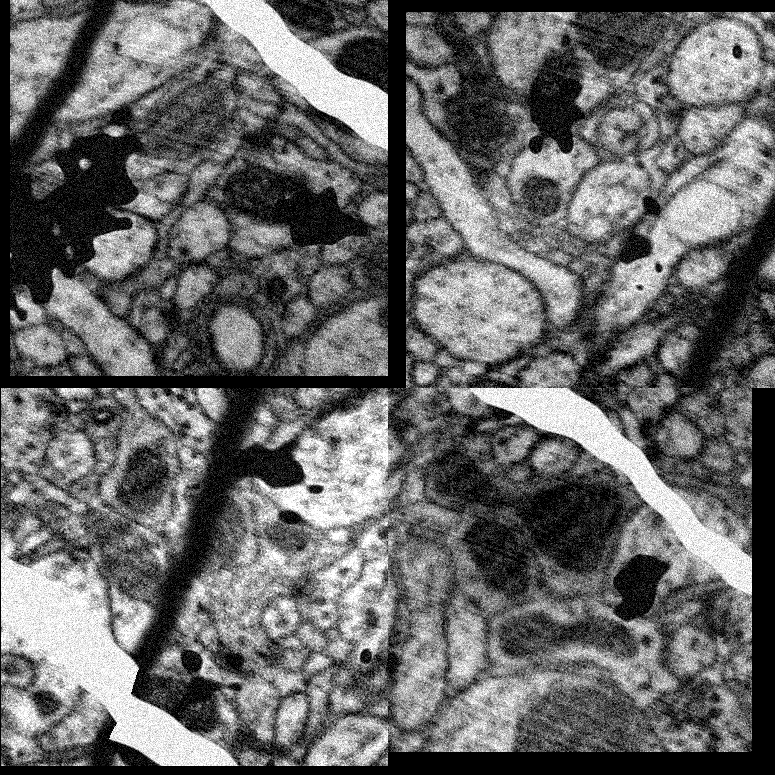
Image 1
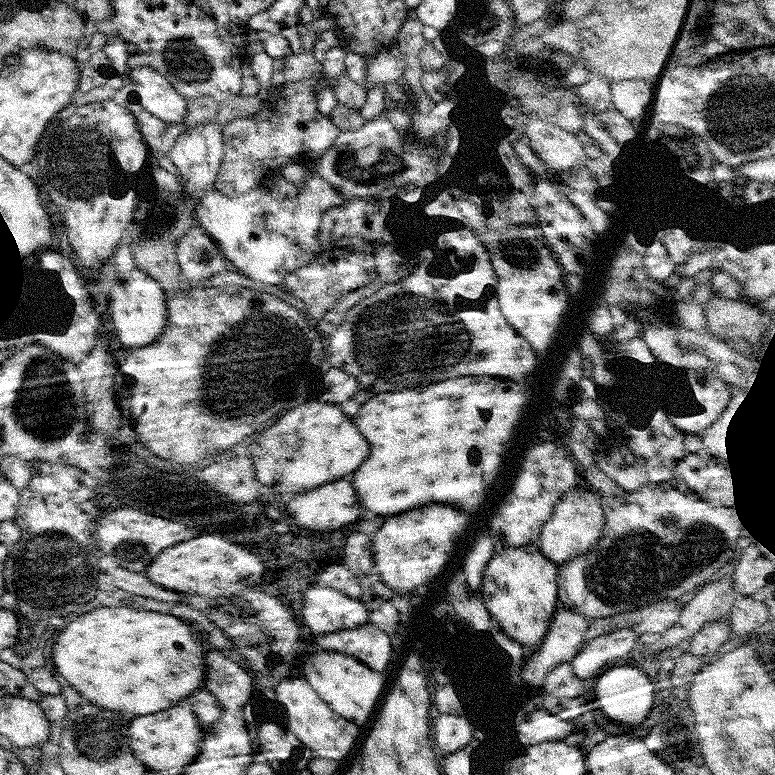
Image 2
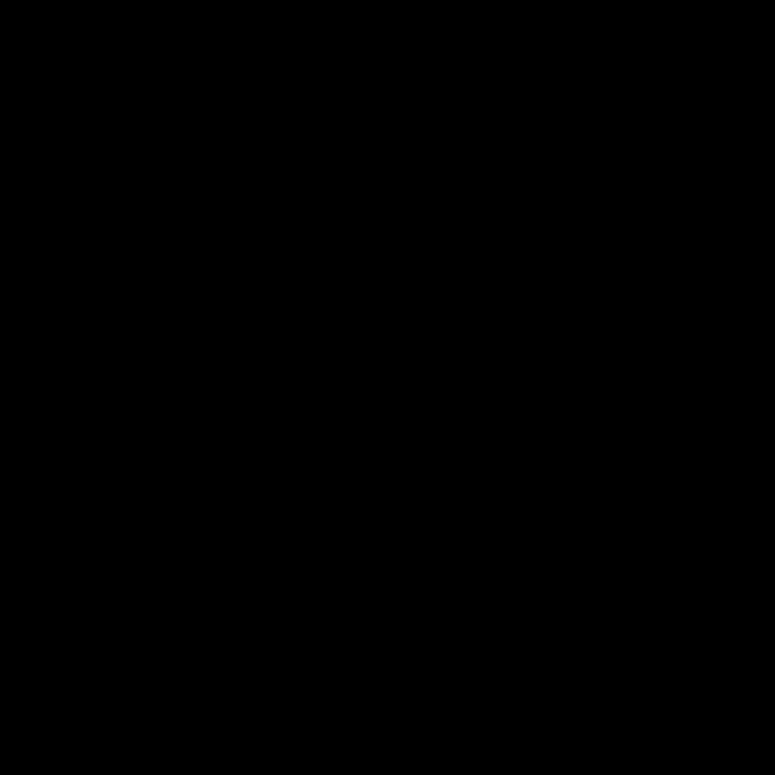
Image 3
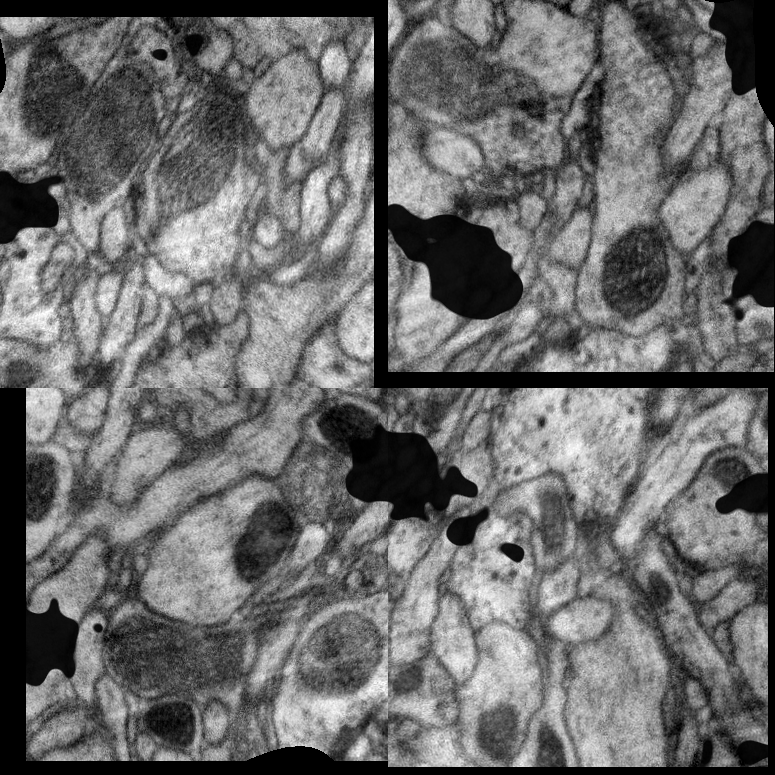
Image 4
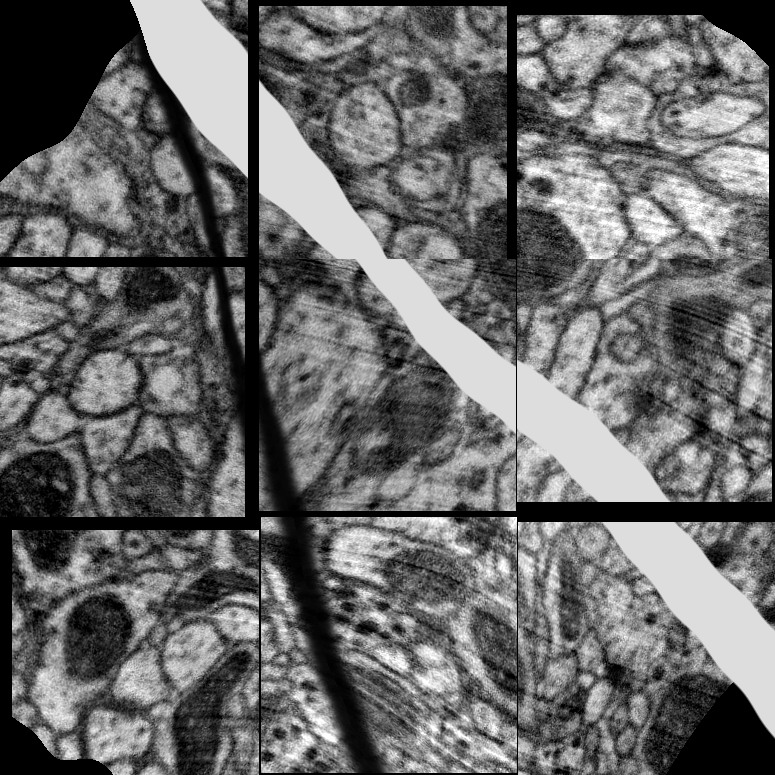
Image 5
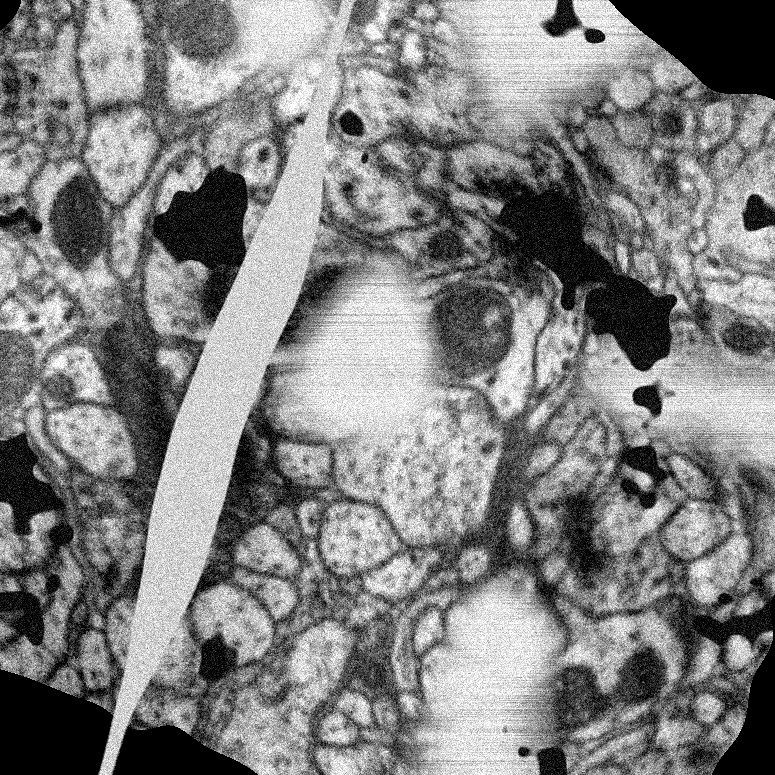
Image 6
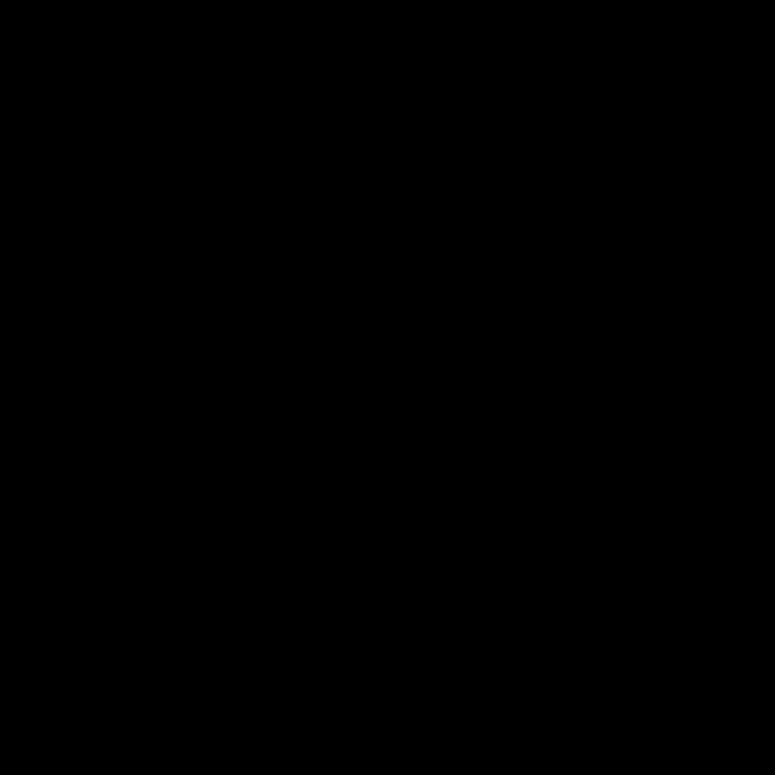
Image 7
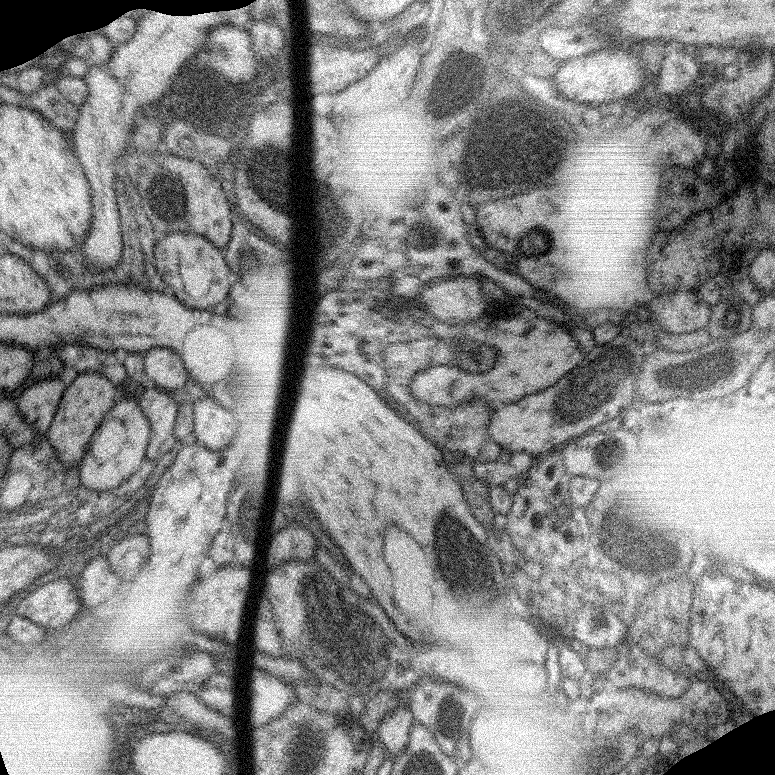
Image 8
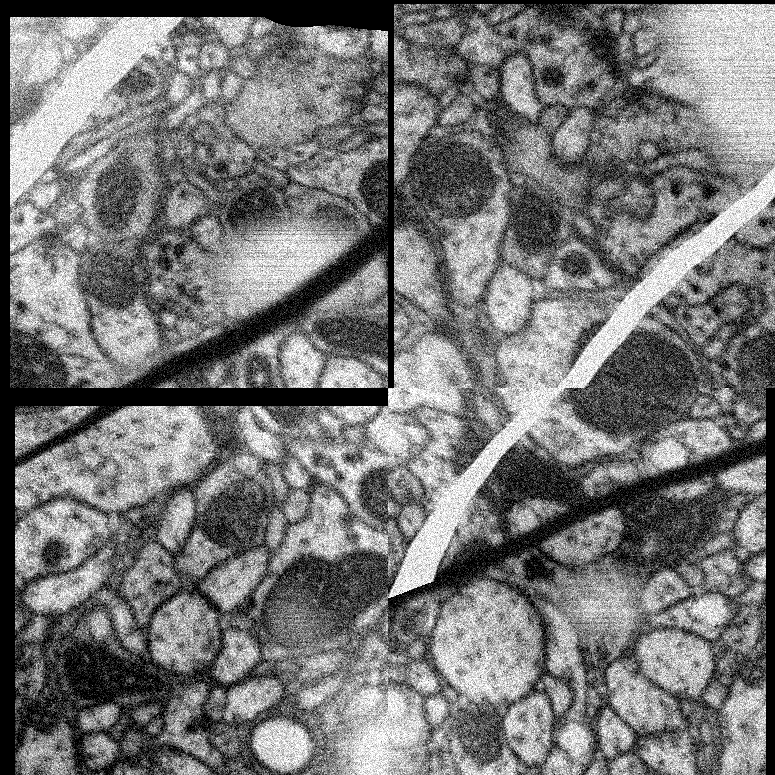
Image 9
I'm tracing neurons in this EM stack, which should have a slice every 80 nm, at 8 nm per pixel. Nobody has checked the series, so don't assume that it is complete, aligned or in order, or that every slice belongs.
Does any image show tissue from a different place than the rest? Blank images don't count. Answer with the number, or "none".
4

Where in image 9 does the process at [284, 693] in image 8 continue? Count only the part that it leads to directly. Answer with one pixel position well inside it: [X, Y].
[240, 654]

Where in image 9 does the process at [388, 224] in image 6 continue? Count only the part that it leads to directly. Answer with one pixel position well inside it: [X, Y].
[625, 241]

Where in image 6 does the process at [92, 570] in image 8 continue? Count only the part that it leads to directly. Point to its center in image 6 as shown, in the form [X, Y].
[337, 729]

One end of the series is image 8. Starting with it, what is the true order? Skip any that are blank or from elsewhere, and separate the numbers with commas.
8, 1, 5, 9, 2, 6

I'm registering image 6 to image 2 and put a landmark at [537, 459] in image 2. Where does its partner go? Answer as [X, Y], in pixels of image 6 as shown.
[510, 574]

